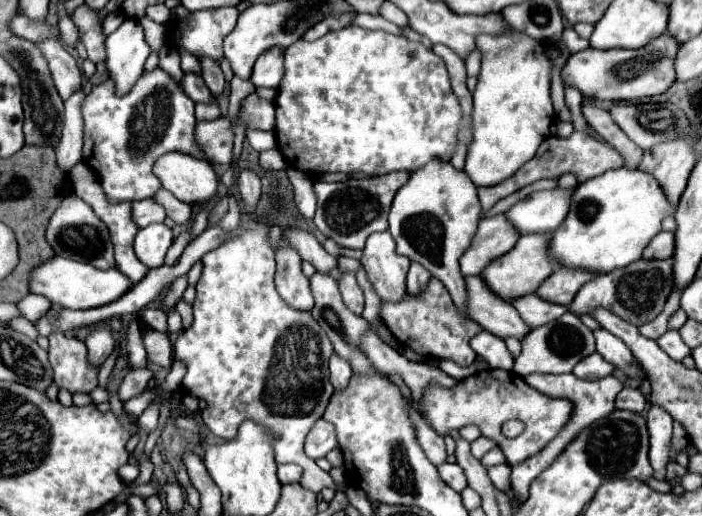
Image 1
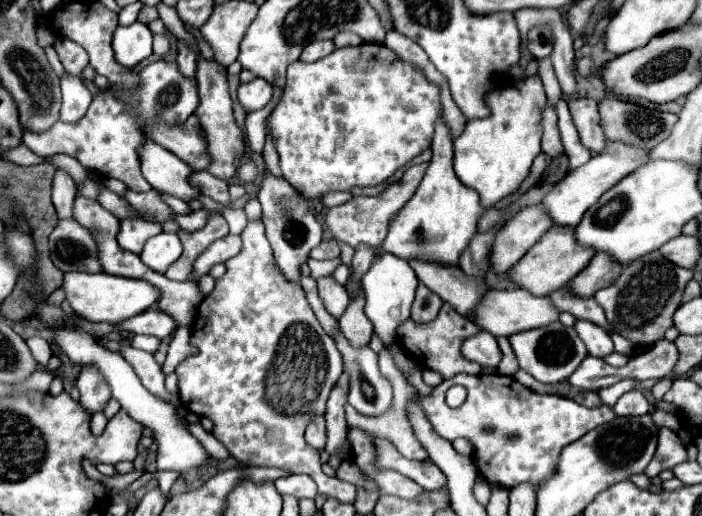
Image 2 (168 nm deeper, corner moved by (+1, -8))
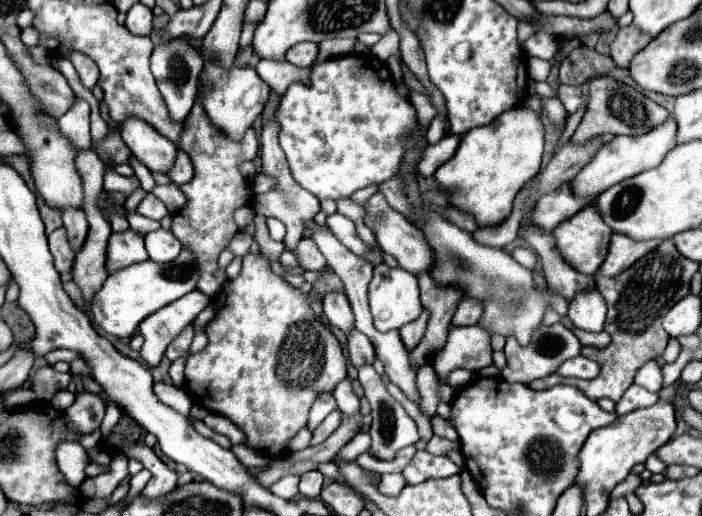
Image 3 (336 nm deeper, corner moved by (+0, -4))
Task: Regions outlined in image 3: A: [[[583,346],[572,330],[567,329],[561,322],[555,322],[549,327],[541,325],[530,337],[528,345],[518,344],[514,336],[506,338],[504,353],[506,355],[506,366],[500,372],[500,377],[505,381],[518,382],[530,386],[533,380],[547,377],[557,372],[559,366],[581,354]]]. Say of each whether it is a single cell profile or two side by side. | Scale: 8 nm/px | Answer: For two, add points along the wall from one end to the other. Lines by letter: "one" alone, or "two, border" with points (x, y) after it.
A: one

